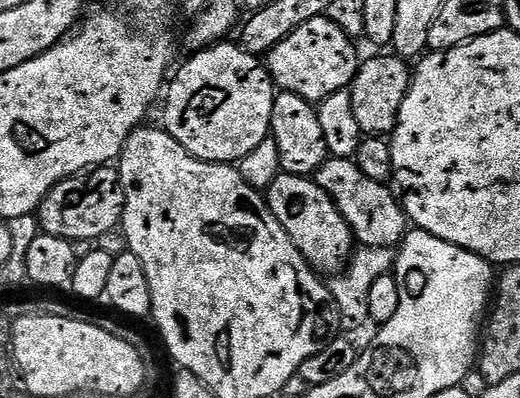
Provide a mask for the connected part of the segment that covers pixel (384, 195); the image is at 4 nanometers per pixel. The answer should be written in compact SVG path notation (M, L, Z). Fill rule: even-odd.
M329 156L316 169L314 180L332 197L338 212L346 220L352 230L353 239L360 246L399 247L404 241L404 235L409 229L408 215L404 212L401 199L394 193L391 185L370 180L362 168L351 158L333 158ZM392 190L393 194L392 195ZM396 197L396 198L395 198Z

